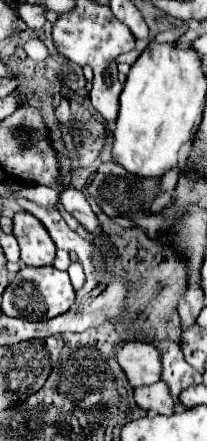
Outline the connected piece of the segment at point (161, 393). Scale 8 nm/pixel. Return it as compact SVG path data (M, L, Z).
M158 381L154 385L144 385L144 387L136 387L134 389L134 399L138 403L138 407L146 409L150 415L172 415L172 395L166 383Z

